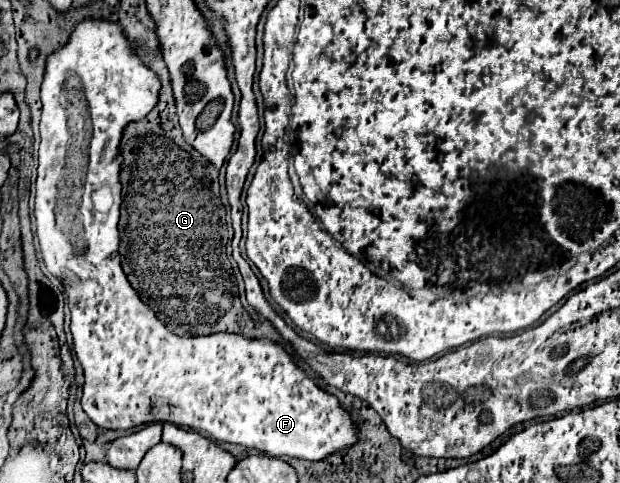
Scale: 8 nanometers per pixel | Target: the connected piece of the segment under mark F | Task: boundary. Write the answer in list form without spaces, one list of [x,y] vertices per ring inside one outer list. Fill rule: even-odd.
[[[82,21],[76,25],[76,29],[72,31],[72,37],[68,41],[68,45],[64,45],[64,49],[58,49],[56,53],[52,53],[52,57],[48,57],[48,69],[46,69],[46,77],[42,83],[42,121],[40,121],[40,149],[38,149],[38,179],[36,179],[36,199],[34,199],[34,215],[36,219],[36,237],[40,243],[40,251],[42,251],[42,259],[46,269],[62,283],[66,295],[68,295],[68,303],[70,303],[70,313],[72,313],[72,323],[70,323],[70,331],[74,337],[74,353],[84,369],[84,387],[82,387],[82,409],[84,413],[102,429],[132,429],[132,427],[112,427],[112,425],[144,425],[144,423],[174,423],[180,427],[190,427],[196,429],[198,433],[202,433],[208,439],[214,439],[216,443],[240,443],[244,447],[254,447],[260,449],[264,453],[270,453],[272,457],[298,457],[298,459],[308,459],[308,461],[320,461],[324,457],[328,457],[334,451],[342,451],[344,447],[350,447],[356,443],[356,425],[350,419],[350,415],[340,407],[338,399],[334,395],[324,393],[322,389],[316,387],[316,383],[312,379],[308,379],[294,363],[292,357],[276,343],[268,341],[268,339],[244,339],[240,335],[230,335],[230,333],[216,333],[216,335],[200,335],[200,337],[178,337],[172,331],[168,331],[158,319],[156,315],[136,297],[134,289],[128,285],[128,279],[124,277],[124,271],[120,267],[120,257],[118,257],[118,245],[120,245],[120,235],[118,235],[118,217],[120,217],[120,181],[118,181],[118,173],[120,173],[120,153],[118,153],[118,143],[122,137],[122,129],[128,121],[140,119],[146,113],[150,113],[152,105],[156,105],[158,101],[158,91],[160,91],[160,83],[158,77],[146,69],[146,65],[142,65],[142,61],[132,55],[130,51],[130,43],[126,41],[126,37],[122,35],[120,25],[114,23],[106,23],[106,21]],[[102,187],[110,187],[114,193],[114,205],[112,209],[102,215],[92,207],[92,191],[102,189]],[[76,247],[84,247],[82,253],[76,251]]]

